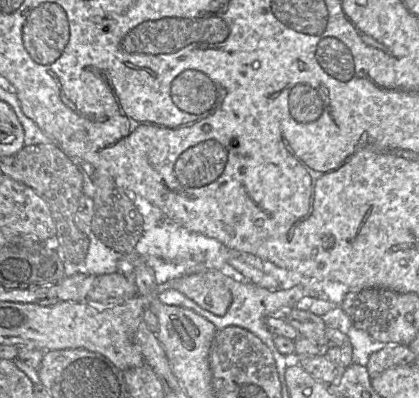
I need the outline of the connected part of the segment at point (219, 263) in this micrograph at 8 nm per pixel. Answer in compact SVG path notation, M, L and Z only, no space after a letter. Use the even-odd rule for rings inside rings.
M154 205L152 206L152 212L148 216L143 217L143 220L143 235L135 247L135 252L144 258L146 265L153 269L157 285L185 275L206 272L209 269L218 270L221 268L220 271L225 275L240 277L241 274L226 263L233 260L256 268L256 265L252 265L240 257L230 255L226 246L217 239L191 232L180 226ZM194 254L204 254L205 261L193 261L192 256Z

